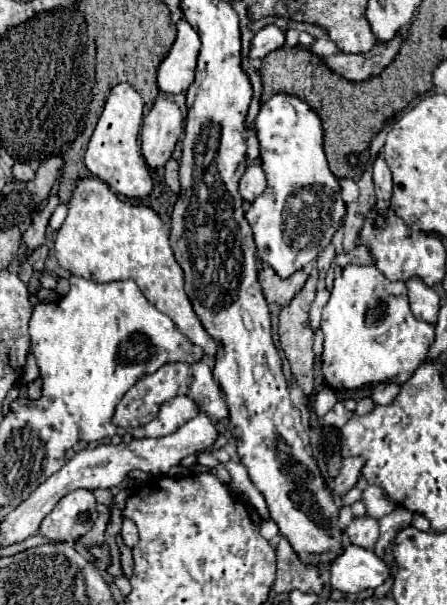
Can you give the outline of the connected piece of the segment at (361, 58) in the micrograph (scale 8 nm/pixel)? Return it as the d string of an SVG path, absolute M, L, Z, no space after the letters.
M397 34L389 42L375 44L373 50L367 54L337 54L323 60L333 72L341 74L343 78L353 82L363 82L371 76L377 76L385 66L389 66L397 56L401 44L403 44L403 34Z

